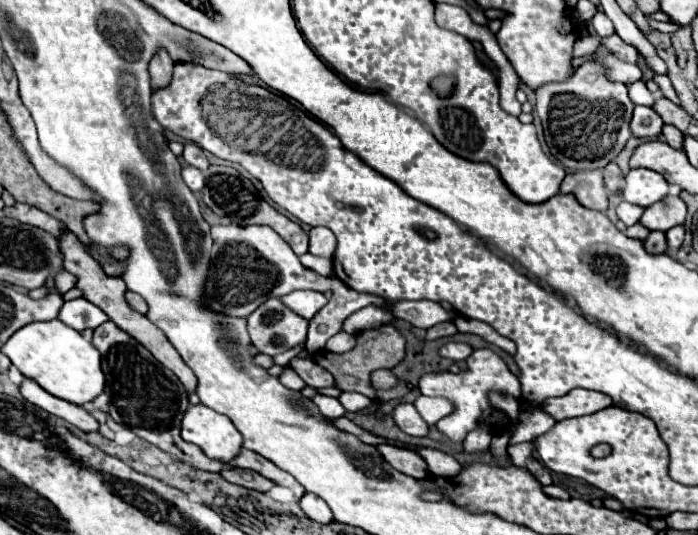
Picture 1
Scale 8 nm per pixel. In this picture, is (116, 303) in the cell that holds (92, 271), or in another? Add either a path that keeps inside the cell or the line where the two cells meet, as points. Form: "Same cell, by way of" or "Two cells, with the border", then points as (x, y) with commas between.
Same cell, by way of (106, 292)

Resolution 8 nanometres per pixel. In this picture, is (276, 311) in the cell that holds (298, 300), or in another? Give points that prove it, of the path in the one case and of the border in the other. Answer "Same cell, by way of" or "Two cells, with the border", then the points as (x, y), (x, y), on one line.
Two cells, with the border (279, 298), (285, 307), (309, 320)

